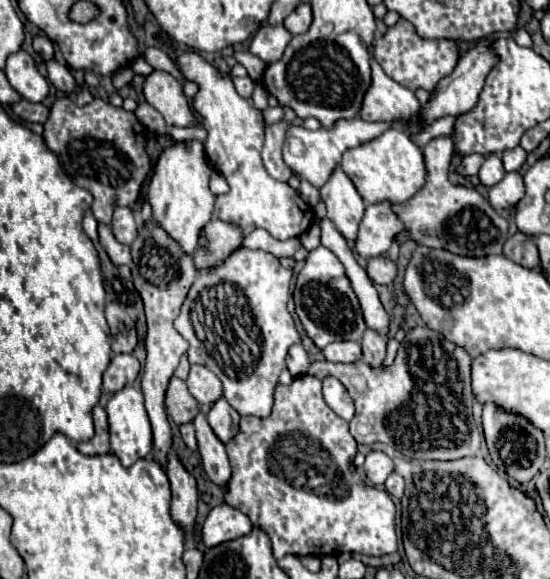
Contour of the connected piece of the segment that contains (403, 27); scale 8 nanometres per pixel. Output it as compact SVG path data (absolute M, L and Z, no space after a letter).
M402 17L396 25L388 27L378 41L374 41L374 59L380 63L384 73L412 91L426 89L432 93L438 81L454 71L458 63L458 53L460 43L456 39L424 39L416 33L414 25Z

